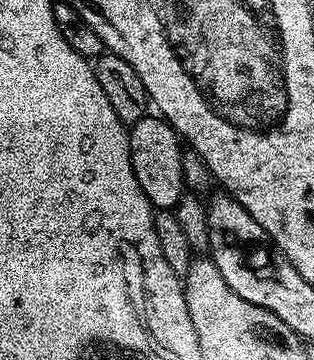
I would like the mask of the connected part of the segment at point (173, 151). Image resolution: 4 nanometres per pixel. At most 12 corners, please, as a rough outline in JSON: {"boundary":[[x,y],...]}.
{"boundary":[[159,116],[128,131],[134,176],[156,210],[186,192],[182,139]]}

